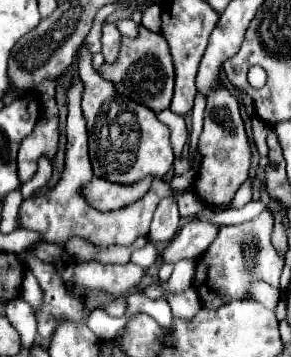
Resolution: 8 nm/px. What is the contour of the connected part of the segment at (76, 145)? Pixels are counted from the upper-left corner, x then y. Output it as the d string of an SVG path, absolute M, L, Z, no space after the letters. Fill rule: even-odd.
M73 77L69 91L67 91L69 117L67 117L65 169L63 169L63 173L61 173L61 177L53 189L47 189L43 193L33 195L33 197L23 201L23 205L19 207L19 217L17 217L17 223L21 229L37 231L45 243L55 243L55 245L61 245L63 249L65 249L67 241L73 237L83 237L85 241L93 243L95 247L113 247L113 245L129 247L137 237L149 233L149 223L151 223L151 217L155 213L155 207L165 197L173 197L177 201L181 219L195 217L199 211L205 211L205 209L209 209L209 211L239 209L252 200L252 183L254 181L252 177L249 177L241 185L227 207L205 203L191 191L173 191L169 181L155 179L149 193L131 205L125 205L121 209L113 209L107 213L91 207L91 203L83 197L83 187L91 181L93 169L91 169L91 161L89 161L89 153L87 153L87 129L85 129L85 121L83 121L83 113L81 113L81 93L83 93L83 81L79 77Z

